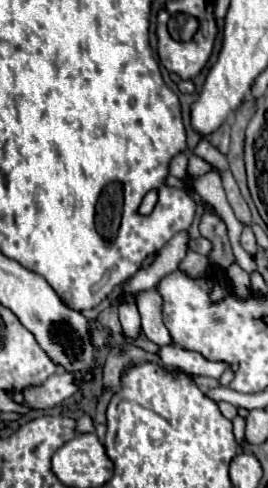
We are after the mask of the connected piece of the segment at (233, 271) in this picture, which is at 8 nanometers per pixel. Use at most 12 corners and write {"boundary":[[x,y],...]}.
{"boundary":[[237,262],[227,269],[239,298],[251,293],[250,276]]}

